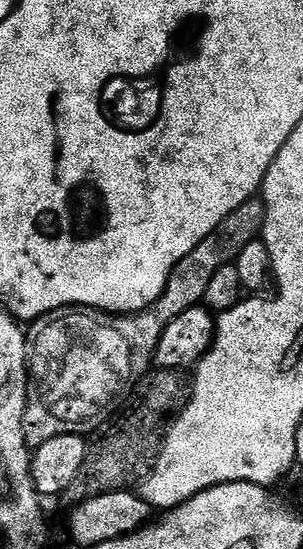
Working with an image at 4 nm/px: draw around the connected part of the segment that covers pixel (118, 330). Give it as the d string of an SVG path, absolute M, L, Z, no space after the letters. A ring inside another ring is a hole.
M252 197L246 199L241 206L237 209L233 209L233 213L229 213L229 217L225 217L225 221L221 221L221 225L217 225L217 229L213 229L213 233L209 233L209 237L205 237L205 241L201 241L201 245L197 245L197 249L193 249L193 253L189 253L189 257L182 259L173 269L173 273L169 273L169 284L177 285L177 283L179 283L180 289L183 290L183 299L177 300L176 303L167 303L168 301L158 299L157 301L153 301L153 305L149 305L143 311L137 311L133 315L114 315L107 313L102 317L100 312L94 309L64 309L61 311L51 311L48 315L42 315L40 319L34 320L29 327L29 370L32 382L31 396L27 403L27 416L23 419L23 428L27 434L27 442L31 444L32 448L40 447L42 443L49 441L49 437L76 434L77 428L79 428L77 426L79 426L80 423L99 423L102 419L107 418L110 420L112 416L116 414L120 404L128 398L129 392L132 390L137 377L142 376L144 372L152 366L155 350L157 349L157 341L161 341L161 333L165 329L165 325L169 325L169 321L173 321L176 317L181 317L181 313L185 313L185 309L197 307L203 303L205 289L209 289L209 281L213 281L213 273L217 273L217 269L221 269L225 265L234 263L235 258L241 253L241 249L245 249L245 245L249 245L253 240L260 238L264 221L265 209L263 208L262 198Z

